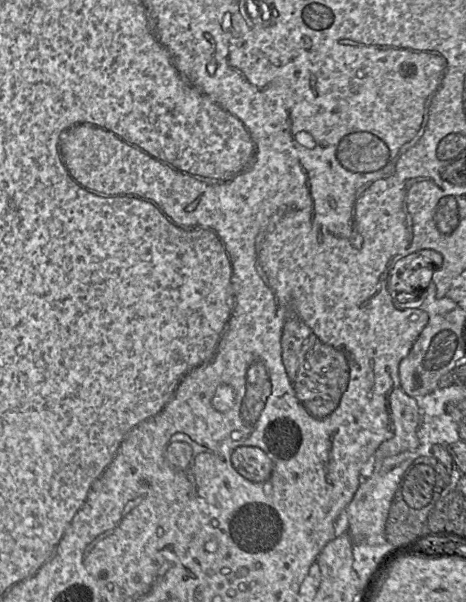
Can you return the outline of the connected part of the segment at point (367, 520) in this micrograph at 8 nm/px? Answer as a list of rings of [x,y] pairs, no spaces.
[[[405,451],[384,458],[377,463],[370,477],[362,479],[353,499],[345,508],[348,520],[347,533],[350,535],[353,545],[382,545],[386,543],[384,528],[389,509],[404,473],[418,457],[420,457],[419,452]]]

